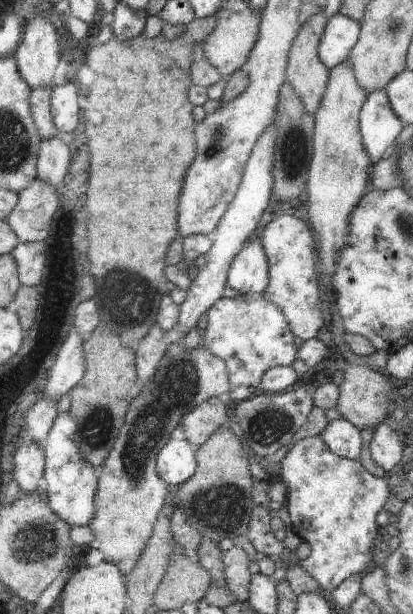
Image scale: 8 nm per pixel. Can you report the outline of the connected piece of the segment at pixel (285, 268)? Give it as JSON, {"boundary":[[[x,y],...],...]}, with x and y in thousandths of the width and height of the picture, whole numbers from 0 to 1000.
{"boundary":[[[678,350],[659,357],[639,376],[627,378],[644,422],[651,461],[639,484],[663,493],[697,526],[702,539],[731,555],[780,549],[780,500],[775,467],[765,458],[765,391],[746,366],[712,350]]]}

